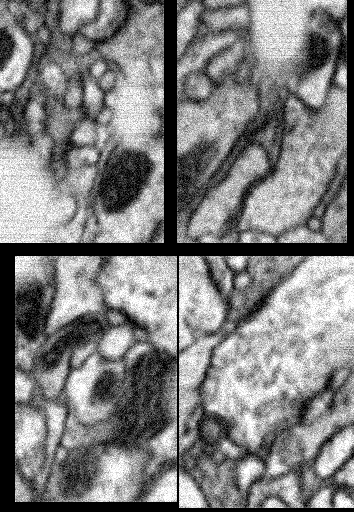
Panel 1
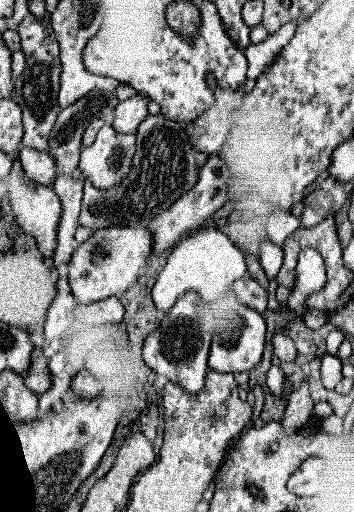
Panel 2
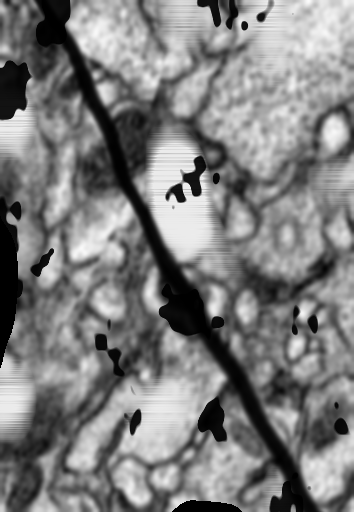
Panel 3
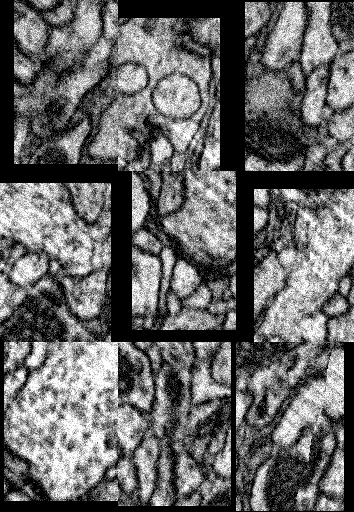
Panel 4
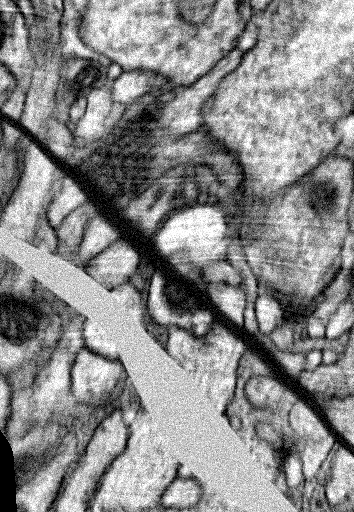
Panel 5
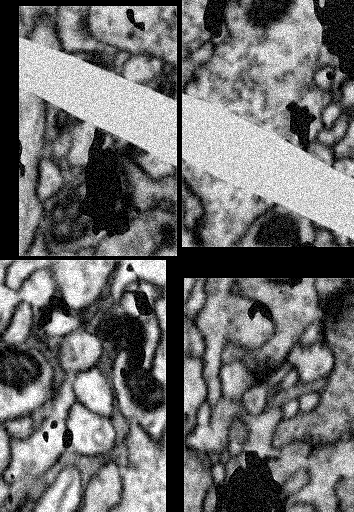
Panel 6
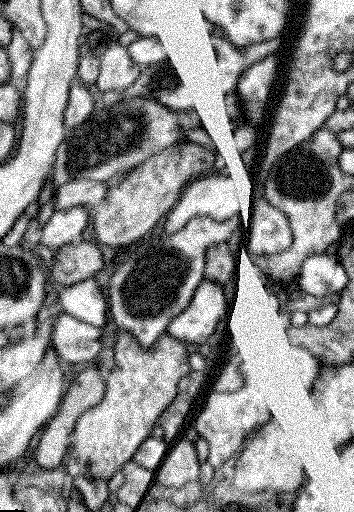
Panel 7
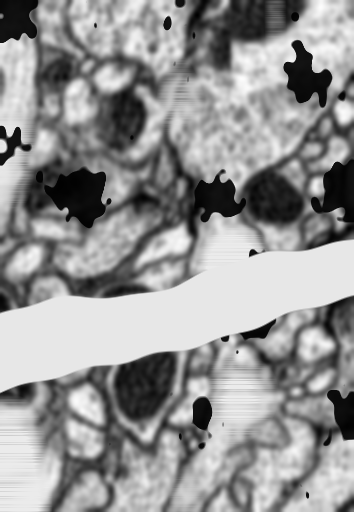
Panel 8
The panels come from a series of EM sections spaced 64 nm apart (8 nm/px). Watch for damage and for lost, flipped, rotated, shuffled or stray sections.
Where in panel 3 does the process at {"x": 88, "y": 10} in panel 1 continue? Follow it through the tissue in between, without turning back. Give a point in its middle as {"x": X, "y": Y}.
{"x": 286, "y": 238}

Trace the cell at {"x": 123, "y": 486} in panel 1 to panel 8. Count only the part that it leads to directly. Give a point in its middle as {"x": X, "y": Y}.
{"x": 23, "y": 264}

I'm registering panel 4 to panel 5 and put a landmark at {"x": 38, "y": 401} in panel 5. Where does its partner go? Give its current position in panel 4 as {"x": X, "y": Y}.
{"x": 73, "y": 46}

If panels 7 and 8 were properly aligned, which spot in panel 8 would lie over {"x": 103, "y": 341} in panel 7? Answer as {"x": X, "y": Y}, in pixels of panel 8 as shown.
{"x": 105, "y": 443}

